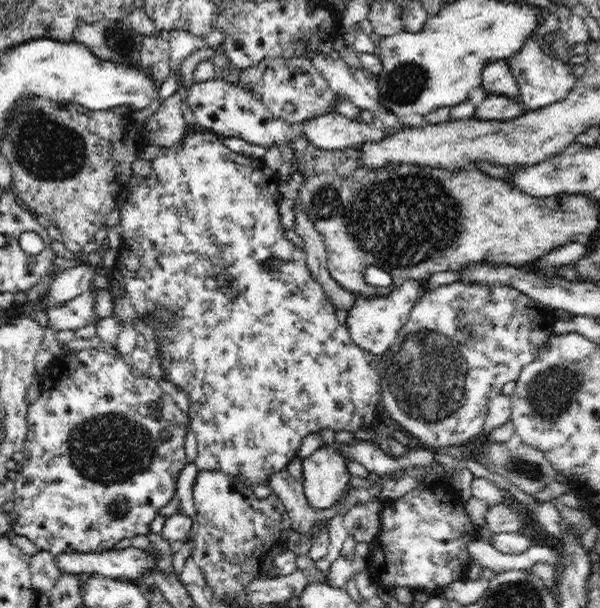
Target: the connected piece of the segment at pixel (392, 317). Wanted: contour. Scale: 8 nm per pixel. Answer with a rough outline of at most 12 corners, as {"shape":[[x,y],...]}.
{"shape":[[422,279],[388,296],[357,297],[347,311],[350,339],[383,354],[426,295]]}

